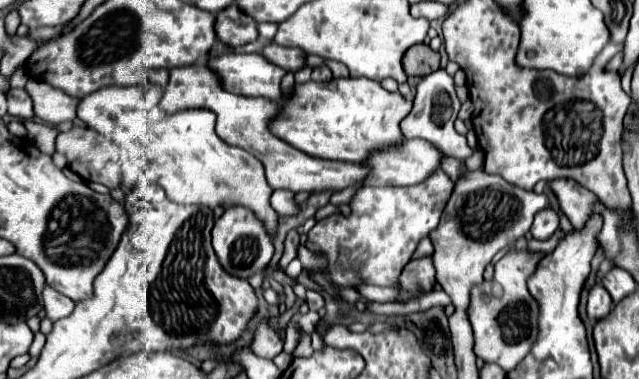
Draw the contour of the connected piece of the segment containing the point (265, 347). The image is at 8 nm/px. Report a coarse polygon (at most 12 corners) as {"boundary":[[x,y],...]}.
{"boundary":[[260,321],[250,343],[258,357],[274,359],[284,341],[278,329]]}

